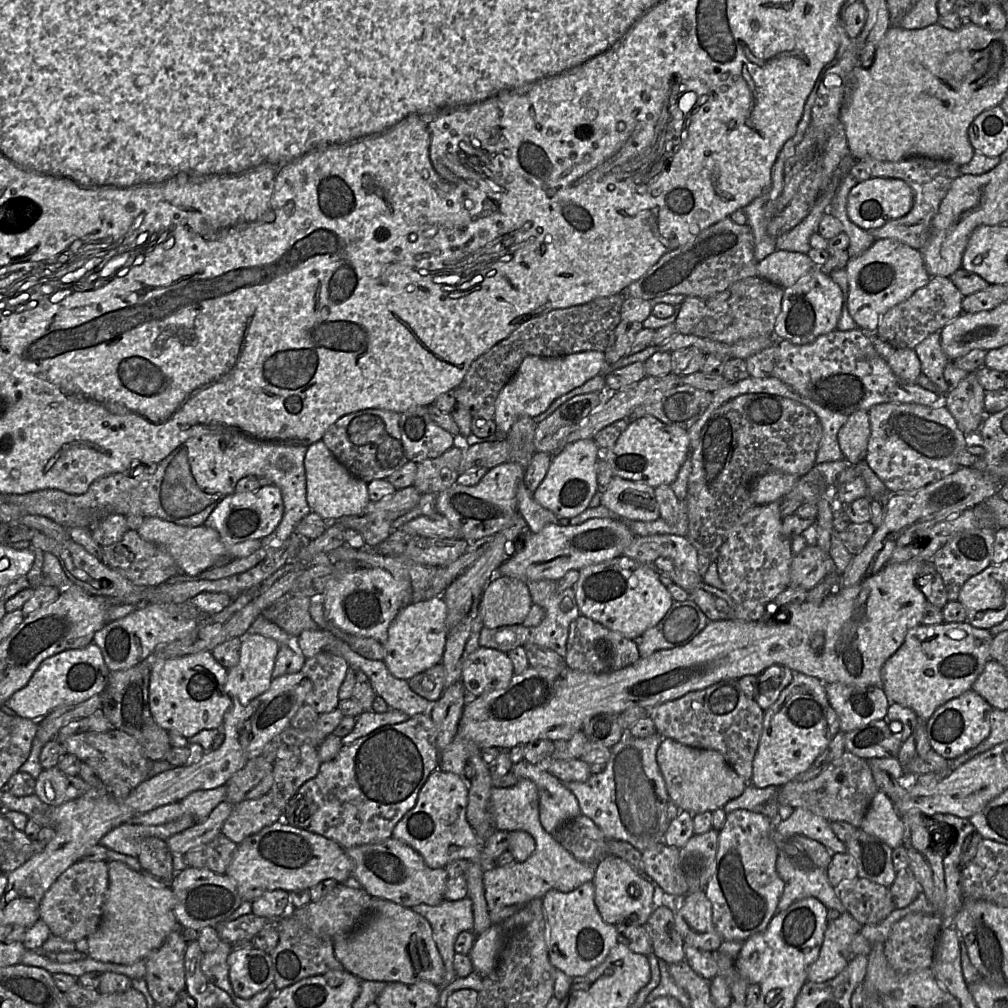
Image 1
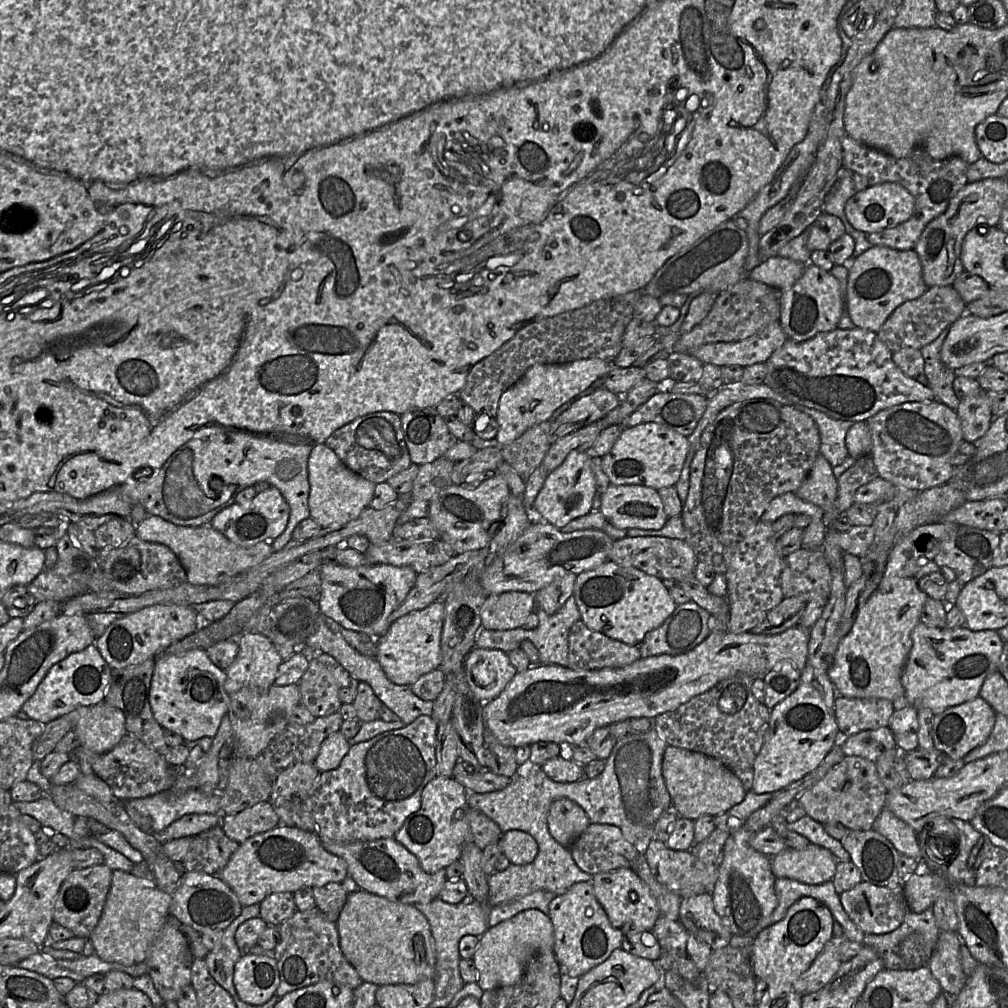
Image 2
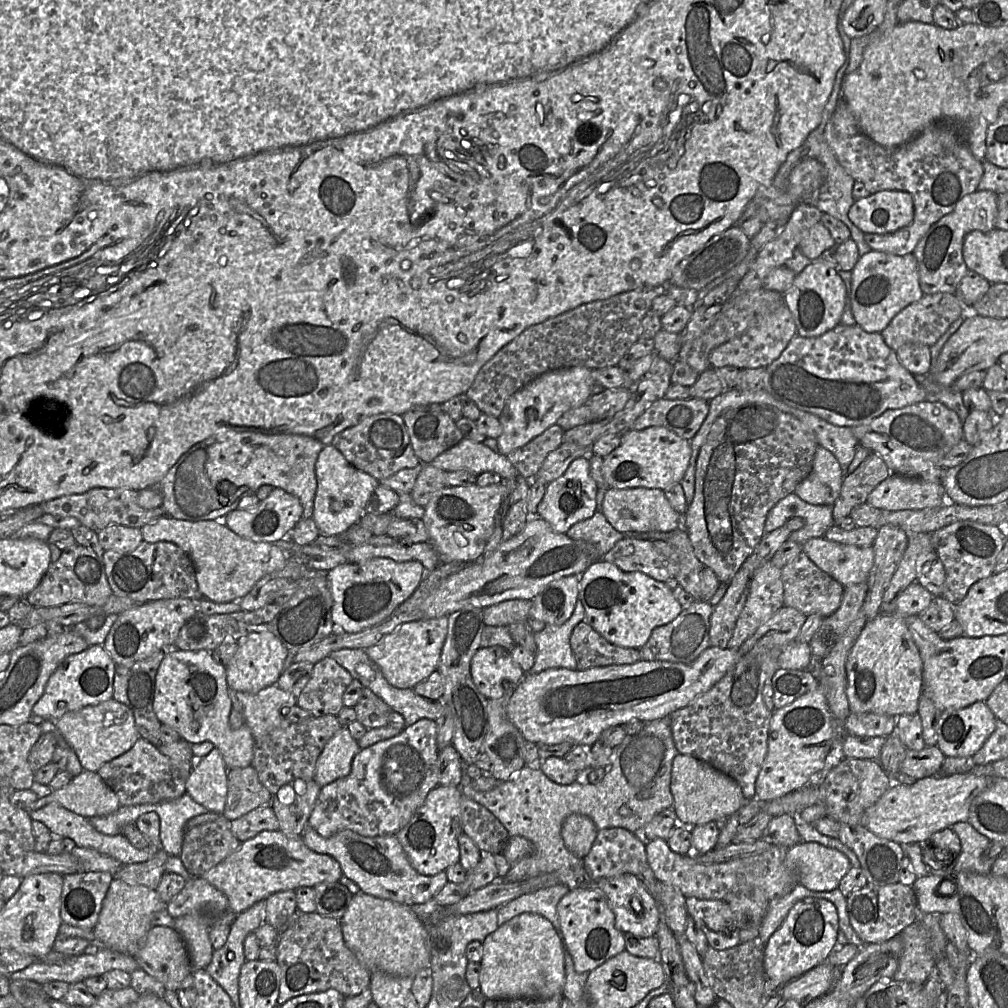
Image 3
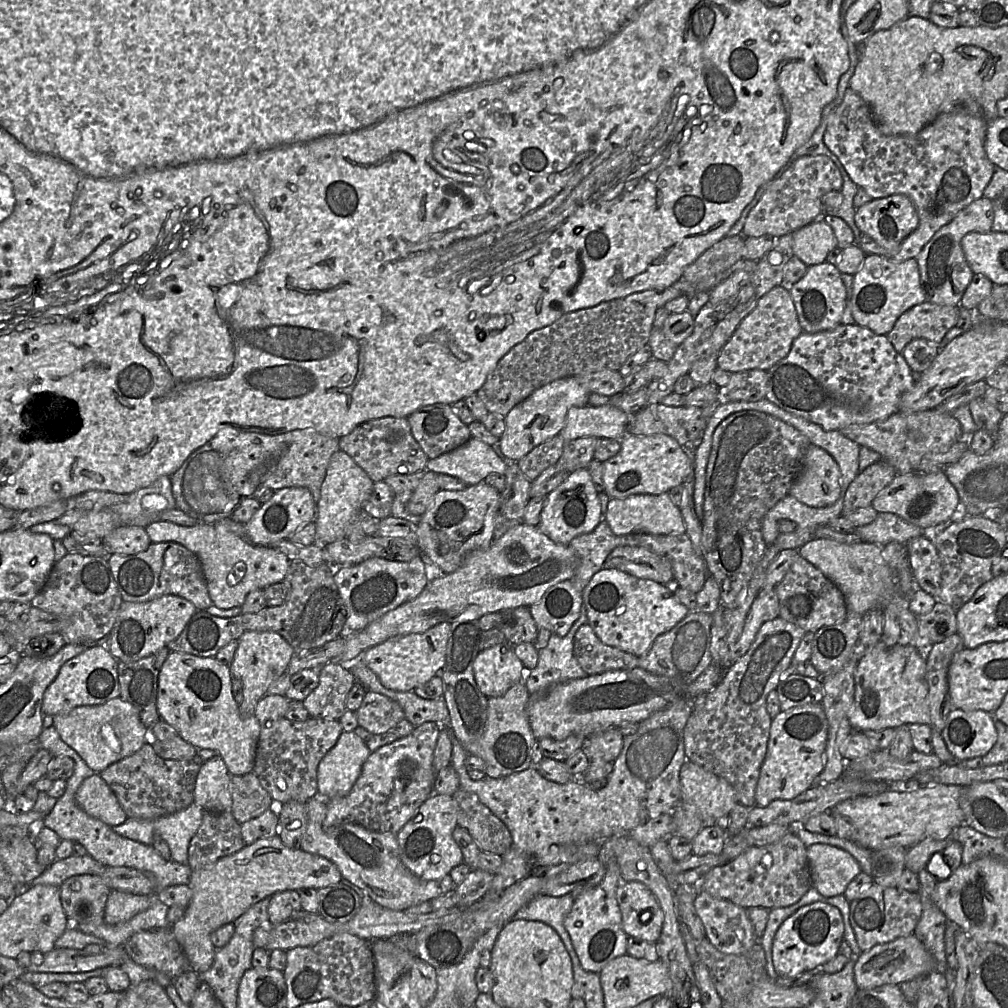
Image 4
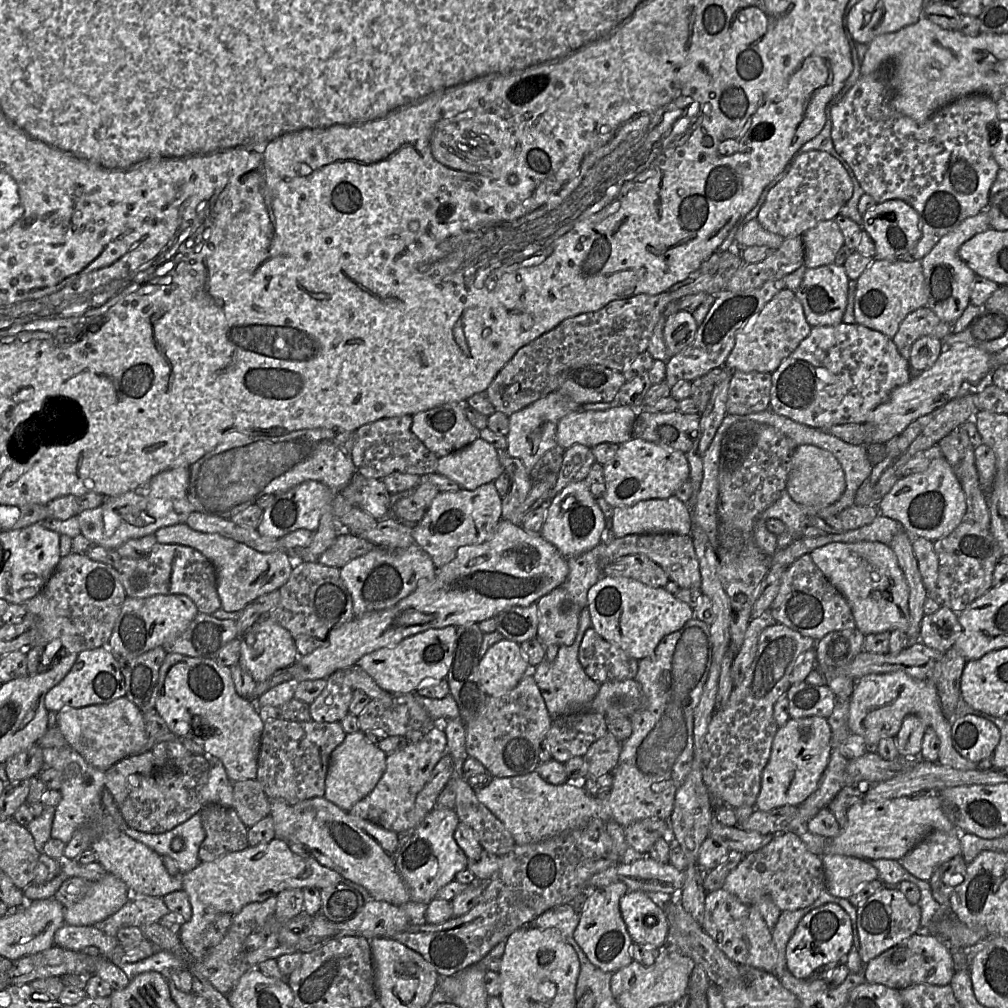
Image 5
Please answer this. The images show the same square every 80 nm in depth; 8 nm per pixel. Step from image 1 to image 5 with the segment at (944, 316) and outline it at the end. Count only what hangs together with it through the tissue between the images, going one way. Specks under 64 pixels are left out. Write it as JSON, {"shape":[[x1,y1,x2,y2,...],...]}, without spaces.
{"shape":[[923,306,902,320,892,341,898,352,908,360,911,346,918,338,933,336,943,340,951,332,951,324,941,320,929,307]]}

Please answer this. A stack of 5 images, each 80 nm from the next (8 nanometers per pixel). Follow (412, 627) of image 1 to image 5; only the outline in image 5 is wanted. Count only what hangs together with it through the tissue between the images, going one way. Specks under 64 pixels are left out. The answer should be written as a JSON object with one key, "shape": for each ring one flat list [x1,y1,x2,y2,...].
{"shape":[[455,626,429,629,407,637,400,643,383,647,361,657,357,665,362,668,379,687,392,695,415,694,427,683,446,679,452,663,456,641]]}

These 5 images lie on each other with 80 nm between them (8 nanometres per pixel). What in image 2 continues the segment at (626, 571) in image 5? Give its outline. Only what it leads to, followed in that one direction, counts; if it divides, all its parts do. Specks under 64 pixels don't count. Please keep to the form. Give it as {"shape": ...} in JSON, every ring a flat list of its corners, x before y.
{"shape":[[627,536,614,541,608,561,613,561,621,566,634,567,660,580,669,579,678,584,686,577,694,575,697,559,685,540,662,536]]}

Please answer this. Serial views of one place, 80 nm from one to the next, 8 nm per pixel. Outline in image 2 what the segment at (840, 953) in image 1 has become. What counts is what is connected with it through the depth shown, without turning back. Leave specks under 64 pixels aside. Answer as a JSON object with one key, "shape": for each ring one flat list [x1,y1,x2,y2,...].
{"shape":[[845,935,832,936,811,966,793,983,794,991,802,997,825,987,840,968,840,947,847,940]]}

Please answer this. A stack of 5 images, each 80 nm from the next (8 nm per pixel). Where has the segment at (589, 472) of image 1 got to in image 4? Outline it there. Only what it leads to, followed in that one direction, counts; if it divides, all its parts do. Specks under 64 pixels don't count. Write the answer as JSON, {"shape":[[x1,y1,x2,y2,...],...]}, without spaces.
{"shape":[[578,469,571,472,568,477,545,497,545,504,540,514,539,528,553,542,569,545,578,535,589,533,605,519,602,515,598,492,587,469]]}

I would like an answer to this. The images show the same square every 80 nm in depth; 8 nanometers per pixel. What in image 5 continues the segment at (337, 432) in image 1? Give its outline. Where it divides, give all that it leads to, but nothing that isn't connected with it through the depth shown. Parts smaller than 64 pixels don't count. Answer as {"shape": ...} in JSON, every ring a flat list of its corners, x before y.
{"shape":[[412,415,382,418,354,431,352,460,357,473,367,479,383,479,393,472,419,476,435,473,438,456,431,452,412,432]]}

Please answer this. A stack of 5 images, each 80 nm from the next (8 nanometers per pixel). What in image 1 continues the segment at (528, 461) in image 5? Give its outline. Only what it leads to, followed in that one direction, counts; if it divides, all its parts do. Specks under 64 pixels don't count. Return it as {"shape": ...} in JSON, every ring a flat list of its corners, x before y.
{"shape":[[584,351,562,357,527,356,500,391,495,406,494,422,500,435,507,437,512,425,524,416,535,417,545,412,558,397,583,385,598,374,604,374,605,358,600,351]]}

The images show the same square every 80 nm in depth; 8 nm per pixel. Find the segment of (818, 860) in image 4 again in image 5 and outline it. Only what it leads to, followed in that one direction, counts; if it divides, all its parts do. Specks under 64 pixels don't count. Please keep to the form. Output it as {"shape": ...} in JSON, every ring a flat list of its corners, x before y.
{"shape":[[821,854,826,891,835,897,847,899,859,887,878,878,877,869,866,860,838,855]]}

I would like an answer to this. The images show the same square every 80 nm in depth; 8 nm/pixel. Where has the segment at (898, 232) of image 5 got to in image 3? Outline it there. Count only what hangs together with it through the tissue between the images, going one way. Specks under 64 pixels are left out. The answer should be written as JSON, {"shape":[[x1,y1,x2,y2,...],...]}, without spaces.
{"shape":[[879,191,855,200,848,216,863,233,895,232,912,223,913,197,905,191]]}

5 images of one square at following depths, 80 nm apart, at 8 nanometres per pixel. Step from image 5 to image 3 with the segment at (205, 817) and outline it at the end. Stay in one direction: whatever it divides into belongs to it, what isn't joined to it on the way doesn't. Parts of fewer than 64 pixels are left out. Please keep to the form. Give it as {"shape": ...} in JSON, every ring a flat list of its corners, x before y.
{"shape":[[220,815,215,821,198,825,185,832,180,859,192,877,201,876,236,852,241,843,231,831,231,821]]}

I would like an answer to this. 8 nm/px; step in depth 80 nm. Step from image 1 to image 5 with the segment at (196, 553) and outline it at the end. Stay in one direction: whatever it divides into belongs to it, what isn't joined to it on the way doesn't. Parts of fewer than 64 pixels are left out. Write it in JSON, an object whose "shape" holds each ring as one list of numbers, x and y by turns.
{"shape":[[186,524,162,527,154,536,159,543,190,546,213,563,217,572,217,592,221,608,227,612,242,611,259,596,279,590,288,581,295,565,292,555,285,550,262,553,231,538,201,532]]}

